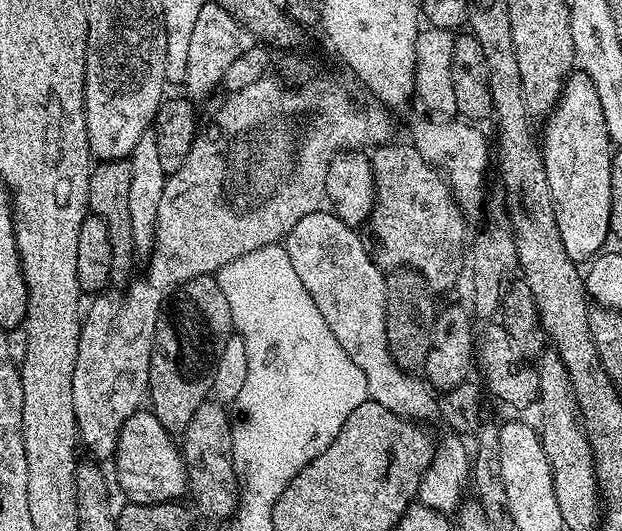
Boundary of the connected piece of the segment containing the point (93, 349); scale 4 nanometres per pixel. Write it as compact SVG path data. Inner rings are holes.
M265 75L257 82L249 82L249 86L230 93L226 98L228 100L216 110L215 117L211 120L211 125L208 128L206 125L196 135L193 146L189 150L189 158L185 158L184 164L181 165L181 170L170 173L163 181L161 203L157 205L155 244L151 247L151 251L146 257L146 260L148 259L147 273L144 274L143 280L132 279L126 285L125 291L127 293L124 296L96 295L92 299L95 301L92 302L88 310L86 307L84 316L82 317L78 336L77 361L74 363L73 370L73 406L78 437L82 445L84 442L88 450L95 456L114 457L121 426L134 412L140 411L142 404L139 403L142 400L144 403L145 397L148 395L149 389L147 383L149 382L149 370L151 369L151 347L155 345L155 327L157 326L157 318L160 312L163 311L164 304L169 299L169 294L174 292L176 288L186 286L191 281L199 279L200 276L211 276L212 274L218 273L219 269L224 268L229 262L233 262L237 258L241 258L261 246L280 243L287 232L291 231L293 226L297 225L297 222L300 222L301 218L307 214L313 214L321 208L326 197L326 174L329 171L331 160L335 156L339 155L339 153L345 153L348 150L374 150L379 145L386 144L392 139L392 113L378 102L358 104L335 80L316 78L308 82L308 84L292 86L290 84L284 84L278 78Z

